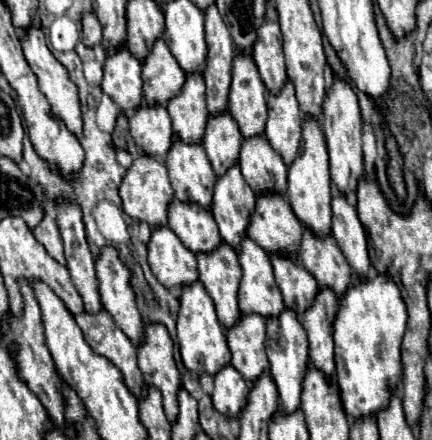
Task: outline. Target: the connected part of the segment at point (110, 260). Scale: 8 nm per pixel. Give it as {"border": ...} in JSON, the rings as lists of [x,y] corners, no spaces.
{"border":[[[107,246],[101,250],[99,258],[95,260],[97,280],[99,280],[99,294],[101,302],[119,324],[121,332],[135,344],[141,346],[145,342],[145,330],[141,316],[137,312],[135,294],[129,286],[131,272],[121,264],[117,250],[113,246]]]}

